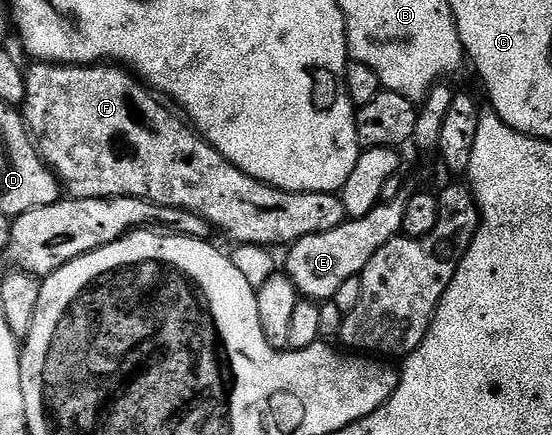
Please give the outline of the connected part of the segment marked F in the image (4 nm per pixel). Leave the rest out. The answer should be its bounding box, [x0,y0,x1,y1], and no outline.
[21,61,349,249]

